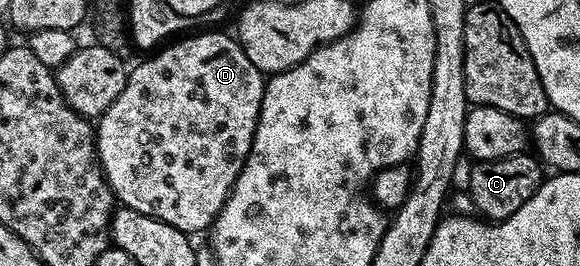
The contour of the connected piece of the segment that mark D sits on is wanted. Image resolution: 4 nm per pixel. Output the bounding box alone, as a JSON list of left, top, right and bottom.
[96,32,266,234]

